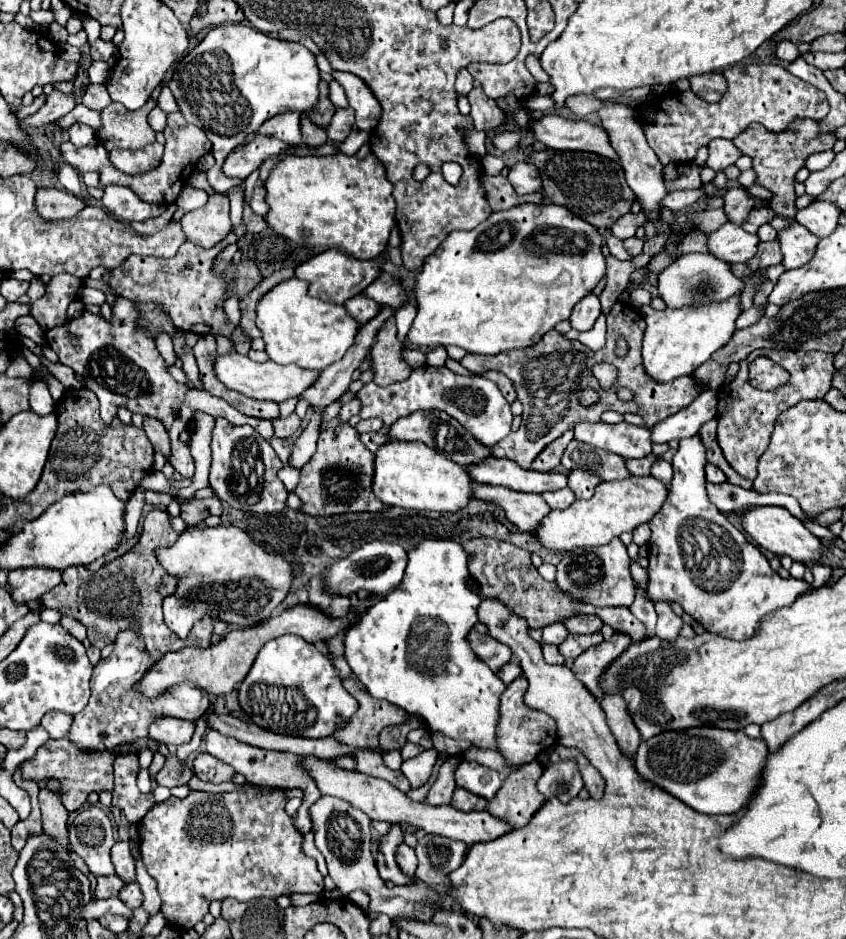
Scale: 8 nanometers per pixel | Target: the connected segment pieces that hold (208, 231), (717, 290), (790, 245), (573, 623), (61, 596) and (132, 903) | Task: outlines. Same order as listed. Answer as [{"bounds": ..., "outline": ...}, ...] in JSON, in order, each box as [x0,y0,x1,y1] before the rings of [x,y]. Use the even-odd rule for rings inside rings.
[{"bounds":[181,195,233,249],"outline":[[[211,195],[207,205],[185,213],[181,219],[181,227],[187,239],[193,241],[195,245],[205,247],[205,249],[215,247],[233,229],[231,219],[229,219],[227,195]]]},{"bounds":[659,253,743,309],"outline":[[[689,253],[675,259],[669,267],[665,267],[659,273],[659,297],[667,303],[667,307],[677,309],[685,305],[699,305],[703,301],[723,301],[729,299],[735,293],[743,291],[743,281],[737,279],[729,265],[721,259],[717,259],[711,253]],[[703,295],[703,297],[697,297]]]},{"bounds":[779,221,819,269],"outline":[[[791,221],[789,229],[779,231],[779,243],[783,251],[783,265],[787,269],[797,269],[813,259],[819,239],[811,235],[803,225]]]},{"bounds":[565,615,603,633],"outline":[[[581,615],[581,617],[567,619],[565,627],[569,629],[569,633],[597,633],[597,631],[601,631],[603,623],[595,615]]]},{"bounds":[41,509,213,659],"outline":[[[153,509],[147,513],[145,523],[143,523],[143,533],[139,543],[125,553],[123,557],[113,559],[111,563],[103,565],[99,571],[89,571],[87,567],[69,567],[63,571],[63,581],[45,593],[41,597],[43,607],[49,609],[59,609],[63,615],[75,617],[87,627],[87,635],[93,647],[103,649],[105,645],[115,641],[115,635],[119,629],[127,629],[133,623],[139,623],[143,629],[143,639],[147,645],[147,651],[151,653],[153,659],[161,659],[169,651],[177,651],[183,647],[209,647],[211,645],[211,633],[213,633],[213,619],[209,615],[201,617],[197,621],[197,641],[191,639],[179,639],[175,633],[171,633],[165,627],[163,613],[161,613],[161,603],[165,597],[169,597],[167,589],[177,587],[177,579],[169,575],[157,561],[155,549],[159,547],[171,547],[179,533],[173,531],[169,523],[169,513],[161,509]]]},{"bounds":[119,881,143,909],"outline":[[[133,881],[133,883],[125,885],[125,887],[123,887],[123,891],[119,893],[119,899],[121,899],[127,907],[131,907],[131,909],[141,907],[143,893],[141,893],[141,889],[139,889],[139,883],[137,883],[137,881]]]}]

